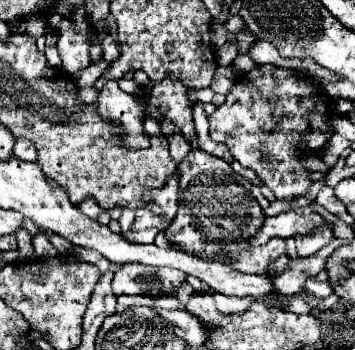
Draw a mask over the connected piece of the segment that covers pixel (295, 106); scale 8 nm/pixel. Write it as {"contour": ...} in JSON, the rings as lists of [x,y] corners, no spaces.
{"contour":[[[255,65],[249,73],[237,77],[235,87],[229,91],[225,103],[209,117],[209,133],[213,141],[225,143],[229,147],[235,161],[255,171],[255,175],[273,191],[275,199],[293,201],[297,197],[305,197],[311,191],[311,171],[305,169],[303,159],[311,153],[317,155],[331,139],[331,111],[335,111],[333,101],[319,83],[313,83],[305,79],[305,75],[295,75],[293,71],[277,65]]]}

